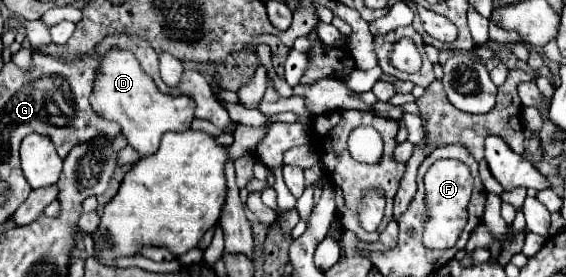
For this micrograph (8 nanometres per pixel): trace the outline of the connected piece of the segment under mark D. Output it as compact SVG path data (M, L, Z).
M113 49L105 55L91 95L91 107L105 119L117 121L121 125L127 143L135 147L141 157L157 151L163 133L167 131L187 131L194 119L195 103L190 97L171 97L161 93L153 79L139 67L139 61L129 51Z

